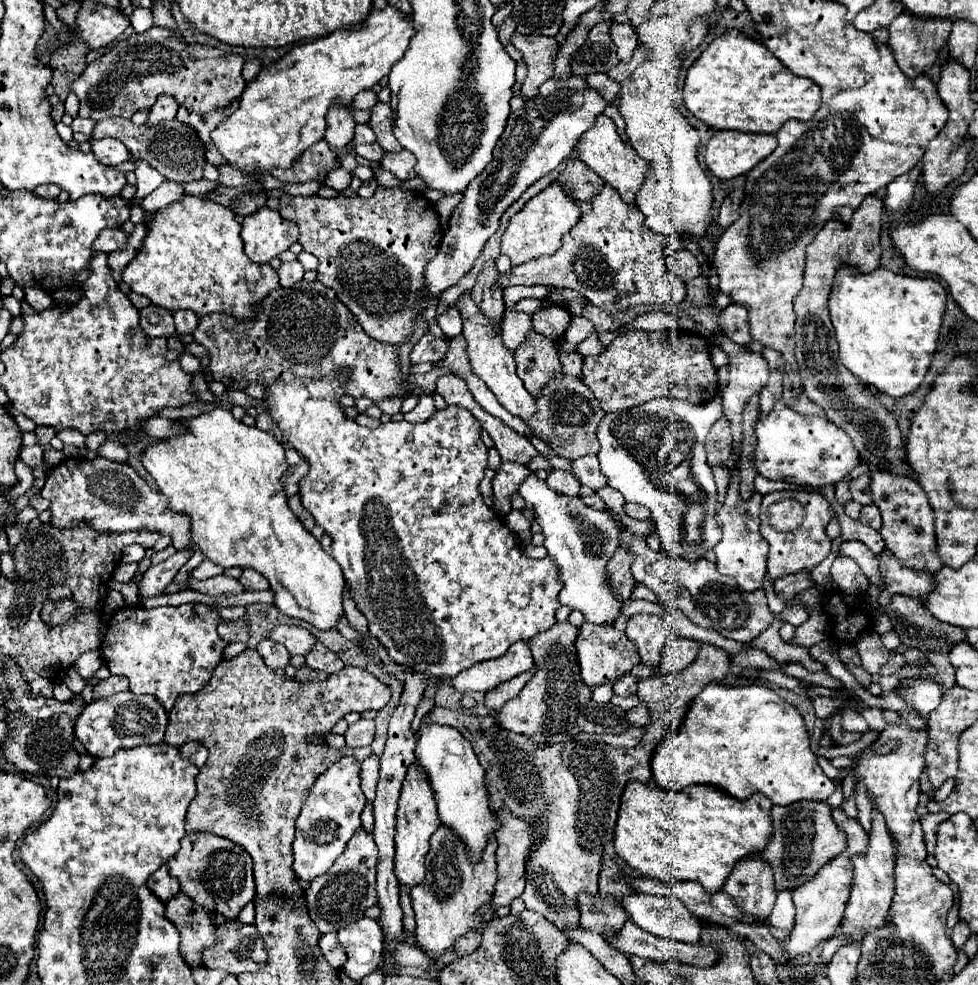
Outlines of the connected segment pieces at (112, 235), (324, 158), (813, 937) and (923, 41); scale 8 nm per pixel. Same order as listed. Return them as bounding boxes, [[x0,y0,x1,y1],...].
[[94,228,126,252],[272,140,340,182],[782,808,868,960],[890,14,952,78]]

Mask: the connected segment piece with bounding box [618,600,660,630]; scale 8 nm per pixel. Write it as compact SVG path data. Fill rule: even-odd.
M628 600L624 602L624 606L620 608L620 616L618 616L618 628L624 630L626 628L626 620L630 616L634 616L636 612L650 612L650 614L660 614L660 608L652 602L646 600Z

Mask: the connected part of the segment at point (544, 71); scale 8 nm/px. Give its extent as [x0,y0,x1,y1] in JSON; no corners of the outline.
[510,34,558,98]

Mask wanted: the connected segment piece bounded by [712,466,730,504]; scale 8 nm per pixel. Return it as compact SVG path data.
M724 466L712 468L712 470L714 470L714 480L716 480L716 486L718 486L718 504L722 504L724 494L726 494L726 488L728 488L730 472L728 472L728 468L724 468Z

